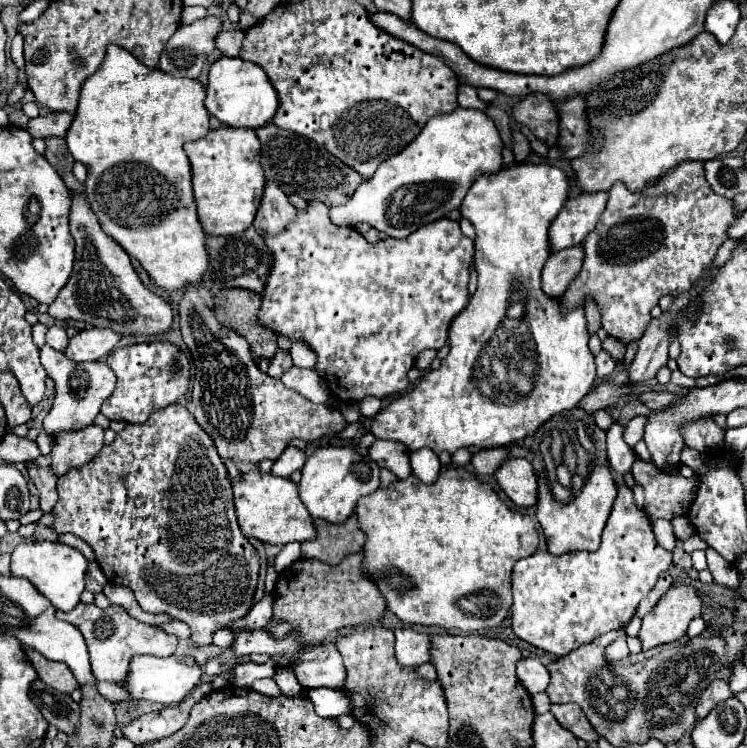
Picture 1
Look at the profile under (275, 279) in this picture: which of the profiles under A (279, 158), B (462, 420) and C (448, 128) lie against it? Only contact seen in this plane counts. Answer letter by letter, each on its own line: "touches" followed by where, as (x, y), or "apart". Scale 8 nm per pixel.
A: touches (320, 201)
B: touches (457, 315)
C: touches (416, 229)

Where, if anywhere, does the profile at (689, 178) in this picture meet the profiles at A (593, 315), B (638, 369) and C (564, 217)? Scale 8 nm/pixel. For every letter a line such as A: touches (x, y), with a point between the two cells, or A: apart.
A: touches (597, 307)
B: touches (645, 330)
C: touches (598, 219)

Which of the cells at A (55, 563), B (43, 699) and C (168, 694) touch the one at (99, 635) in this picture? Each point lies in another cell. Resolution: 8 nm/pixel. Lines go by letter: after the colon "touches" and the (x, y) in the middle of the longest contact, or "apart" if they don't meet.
A: touches (69, 610)
B: apart
C: touches (145, 654)

